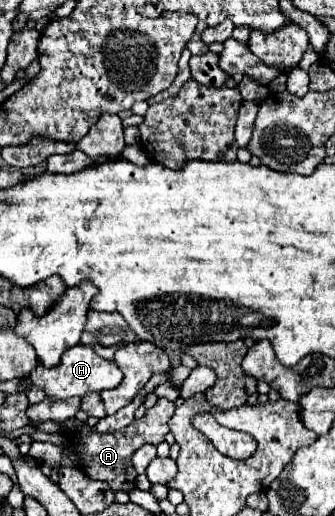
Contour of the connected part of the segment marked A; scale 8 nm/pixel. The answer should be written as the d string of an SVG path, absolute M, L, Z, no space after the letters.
M159 398L157 404L153 408L149 408L145 412L143 418L137 418L133 420L129 426L121 428L119 432L105 432L105 434L97 434L97 432L91 432L89 426L83 426L79 432L73 432L71 436L67 434L67 438L71 442L77 442L79 440L79 450L81 450L81 470L93 478L93 480L105 480L109 482L111 490L117 492L117 490L133 490L135 488L135 468L131 464L131 456L135 450L139 450L143 444L159 444L165 440L165 436L169 434L169 420L175 412L175 404L169 402L167 398Z

